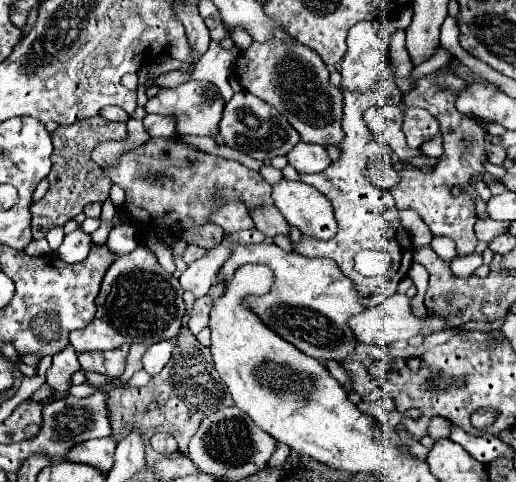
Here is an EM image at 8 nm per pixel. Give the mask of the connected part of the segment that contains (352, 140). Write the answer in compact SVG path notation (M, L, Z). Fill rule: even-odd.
M388 69L386 79L390 83L382 87L372 87L368 93L348 93L344 91L344 119L342 119L342 129L346 133L344 143L340 145L342 157L340 161L332 163L326 171L316 173L316 175L302 175L302 181L324 193L336 213L338 221L338 233L330 241L318 241L314 237L302 237L300 243L294 243L294 251L306 257L330 257L336 261L336 265L342 269L342 273L352 279L360 291L360 297L366 307L376 307L380 305L386 297L396 293L398 283L406 277L410 265L412 265L412 241L408 231L400 225L398 219L398 209L394 205L394 197L388 191L378 189L370 179L364 177L364 167L366 163L376 157L374 151L374 137L368 133L368 125L364 125L364 111L374 105L398 105L400 103L400 89L396 85L394 73ZM356 255L358 262L355 262ZM385 263L386 264L383 264ZM383 268L382 276L379 275Z

